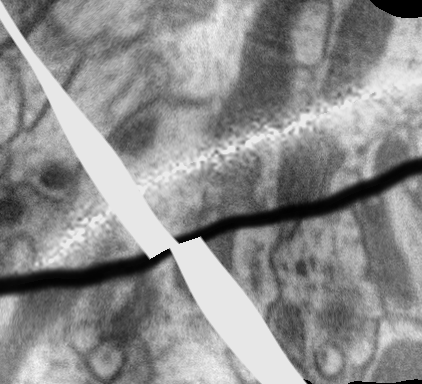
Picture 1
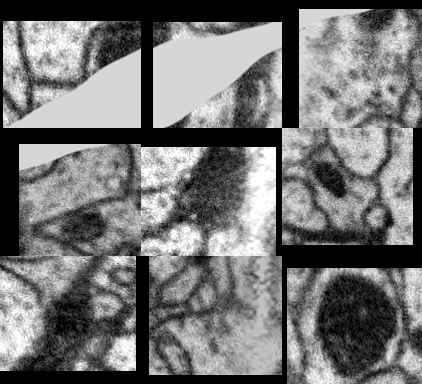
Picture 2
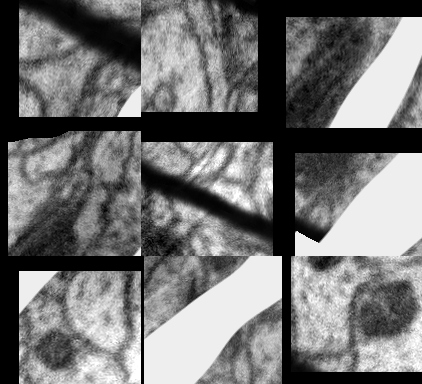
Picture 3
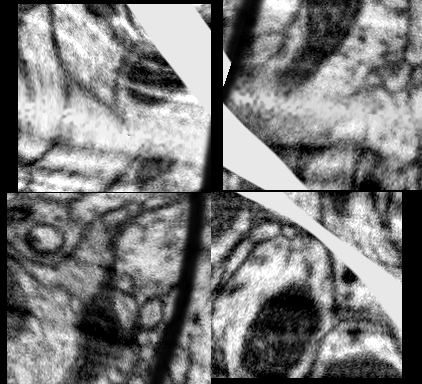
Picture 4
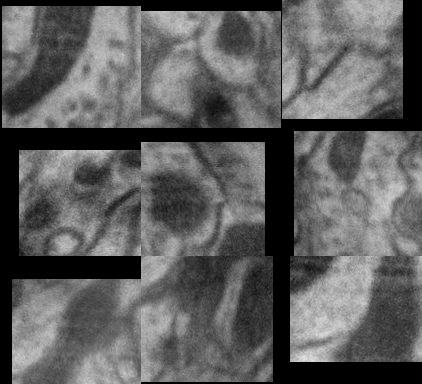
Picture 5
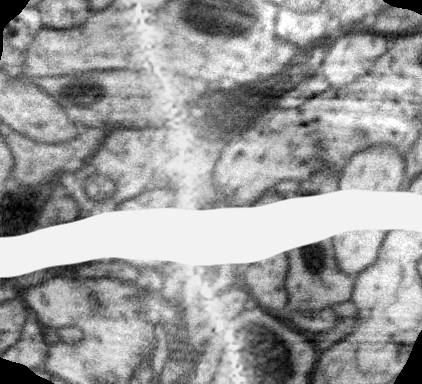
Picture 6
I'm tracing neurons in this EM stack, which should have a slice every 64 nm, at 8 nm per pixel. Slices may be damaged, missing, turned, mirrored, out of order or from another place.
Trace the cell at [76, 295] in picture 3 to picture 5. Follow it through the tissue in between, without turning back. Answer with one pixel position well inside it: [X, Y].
[229, 43]

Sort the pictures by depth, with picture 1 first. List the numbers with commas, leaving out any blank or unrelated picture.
1, 5, 4, 2, 6, 3

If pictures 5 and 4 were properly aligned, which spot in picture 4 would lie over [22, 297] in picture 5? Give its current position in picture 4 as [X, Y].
[31, 300]

